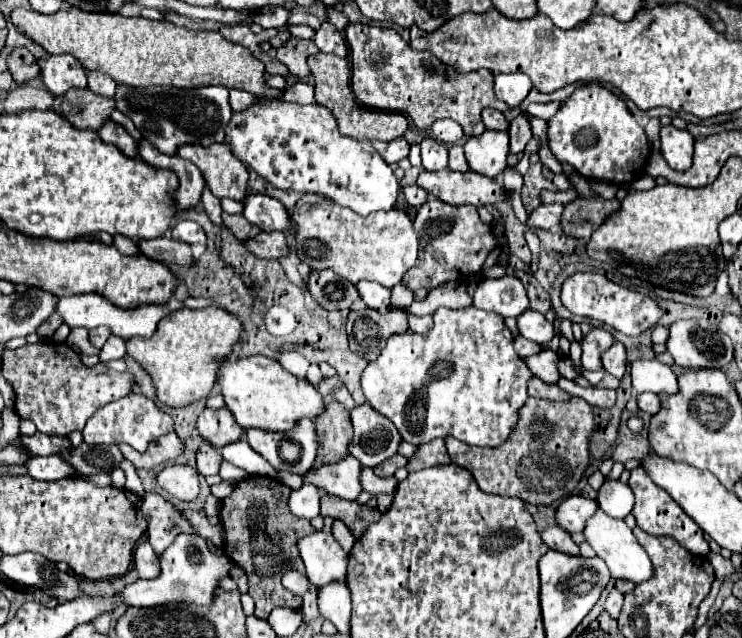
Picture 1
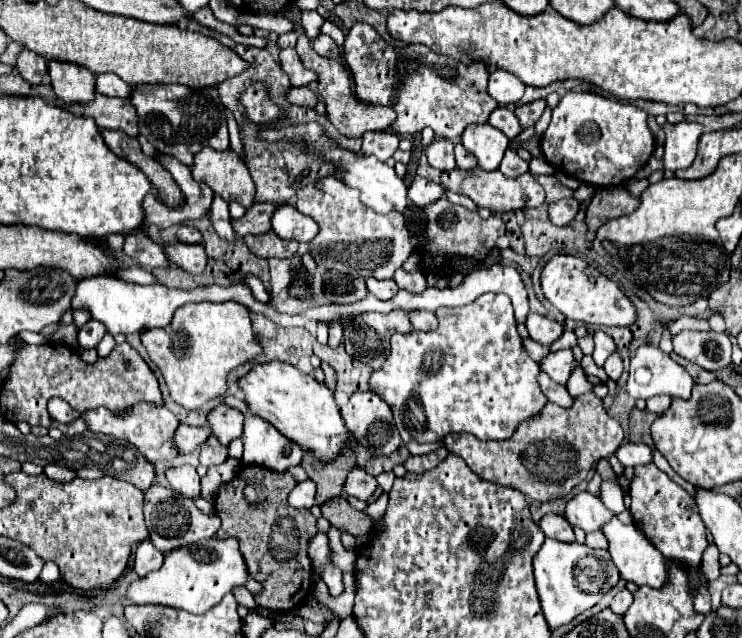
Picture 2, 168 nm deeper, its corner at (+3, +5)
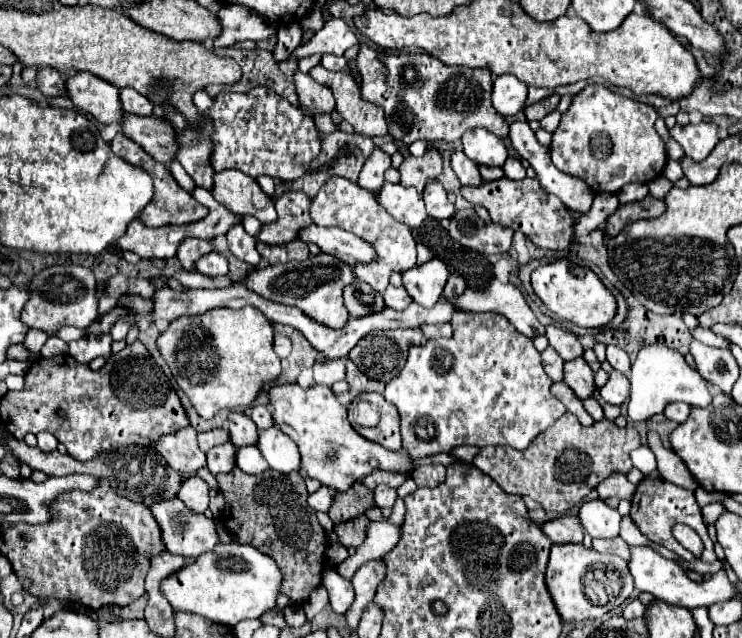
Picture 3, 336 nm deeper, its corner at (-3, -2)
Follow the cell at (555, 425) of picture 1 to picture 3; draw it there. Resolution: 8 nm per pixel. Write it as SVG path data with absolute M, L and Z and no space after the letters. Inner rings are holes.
M566 412L550 430L538 434L526 450L518 452L510 446L486 446L476 456L474 466L488 474L504 492L530 496L540 502L544 510L566 512L580 504L608 476L616 472L628 474L632 470L630 452L640 444L640 434L632 426L618 428L614 422L602 418L586 428L574 414Z

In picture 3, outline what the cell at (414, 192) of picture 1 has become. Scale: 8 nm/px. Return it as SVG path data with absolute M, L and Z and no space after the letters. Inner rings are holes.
M430 182L430 186L426 186L424 190L424 202L426 202L426 210L432 218L436 220L444 220L444 218L452 218L452 214L456 212L454 204L448 202L446 198L446 190L440 182Z

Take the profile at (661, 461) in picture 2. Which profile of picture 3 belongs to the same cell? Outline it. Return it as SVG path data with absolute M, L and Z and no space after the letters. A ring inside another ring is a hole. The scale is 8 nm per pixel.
M708 504L708 506L704 506L704 508L702 508L704 522L706 522L706 524L714 524L716 518L718 518L724 510L726 510L726 508L724 508L722 504Z

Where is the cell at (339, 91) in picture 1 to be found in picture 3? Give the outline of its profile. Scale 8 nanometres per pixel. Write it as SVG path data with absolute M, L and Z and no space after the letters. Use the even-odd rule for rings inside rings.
M318 64L310 70L310 76L332 90L338 114L342 114L342 118L348 120L358 134L370 138L388 134L388 124L382 114L382 108L362 100L360 88L348 72L330 72Z

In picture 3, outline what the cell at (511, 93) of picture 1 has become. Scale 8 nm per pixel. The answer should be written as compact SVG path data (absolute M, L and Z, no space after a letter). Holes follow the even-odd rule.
M498 76L494 80L492 104L502 116L514 116L526 106L528 86L512 76Z

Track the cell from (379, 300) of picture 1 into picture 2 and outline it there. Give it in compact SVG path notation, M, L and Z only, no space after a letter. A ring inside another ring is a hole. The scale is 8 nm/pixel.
M368 277L366 279L366 287L368 287L368 293L376 295L378 299L382 301L388 301L392 299L396 293L398 293L398 285L394 279L384 279L384 281L378 281L374 277Z

